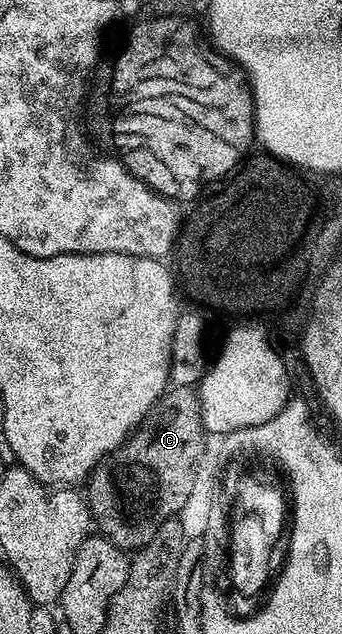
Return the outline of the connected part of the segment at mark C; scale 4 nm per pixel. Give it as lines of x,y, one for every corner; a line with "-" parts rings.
172,387
165,390
164,394
160,396
160,400
155,407
149,411
147,417
143,419
139,427
128,436
127,440
120,444
115,451
101,459
100,463
93,467
91,475
86,480
86,498
88,500
88,510
92,513
95,526
98,528
99,534
103,535
105,539
109,539
115,547
120,548
125,553
135,552
137,549
146,546
150,541
150,537
154,537
154,533
160,526
168,519
175,519
181,513
180,510
189,506
189,499
191,498
191,490
194,489
194,481
196,480
196,471
200,469
200,462
203,457
203,439
205,437
204,422
202,421
202,413
200,412
200,397
199,394
191,387

